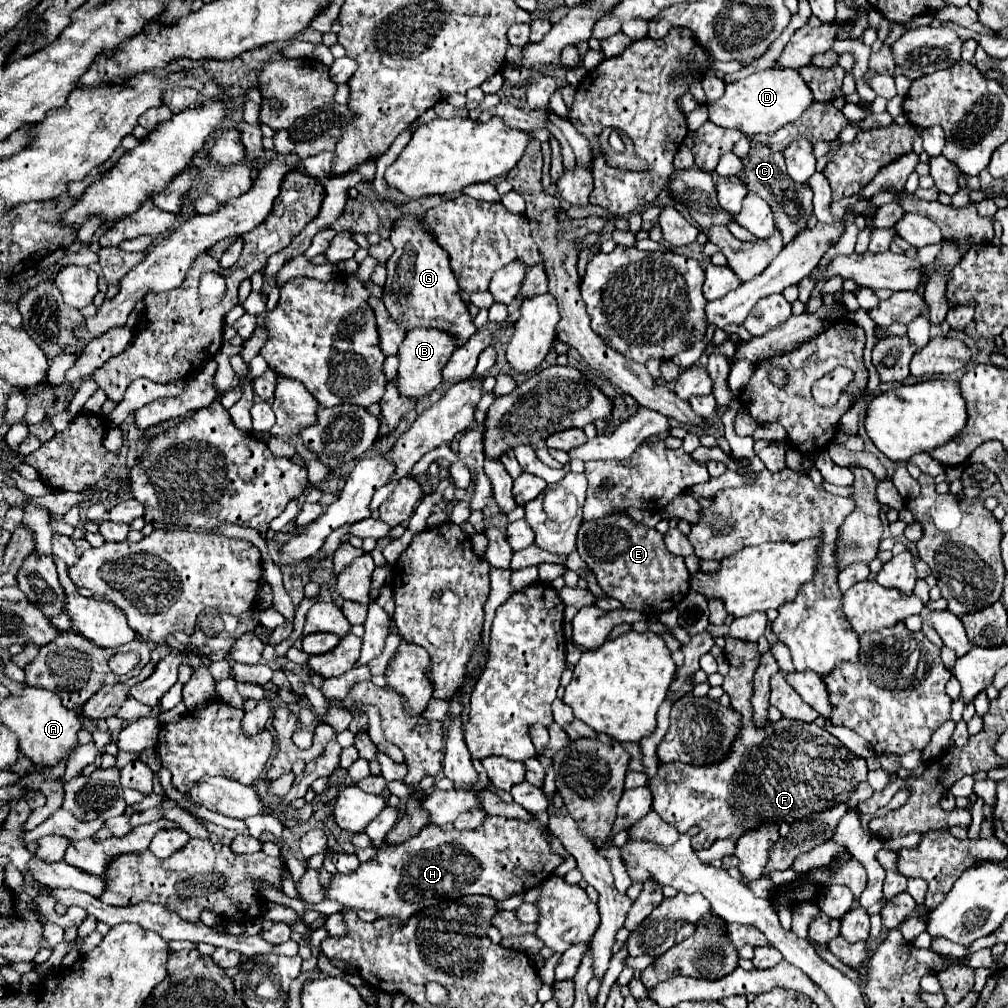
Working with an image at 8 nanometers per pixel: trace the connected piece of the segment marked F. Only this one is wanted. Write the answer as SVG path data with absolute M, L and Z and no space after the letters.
M727 636L725 658L727 658L727 662L729 662L729 672L723 676L721 688L731 696L731 708L737 710L737 712L743 716L743 728L741 728L741 732L739 732L739 736L737 736L737 740L735 740L735 744L733 744L733 748L731 748L731 752L729 752L729 758L725 758L723 762L713 764L713 766L689 766L689 764L681 764L681 762L661 764L661 766L657 768L657 774L649 780L649 788L651 788L651 794L653 794L653 810L655 810L667 824L675 826L679 834L689 834L689 836L691 836L691 846L693 846L693 850L709 848L709 846L711 846L715 840L719 840L719 838L735 838L735 840L737 840L741 834L745 834L747 830L757 828L761 822L777 822L777 824L789 822L789 824L791 824L791 822L795 822L795 820L801 820L801 818L805 818L807 814L817 812L817 810L813 810L813 802L809 802L809 798L825 798L825 802L847 802L849 796L853 794L853 790L855 790L863 780L867 780L867 764L865 764L865 760L863 760L861 756L849 752L837 738L833 738L827 730L819 728L817 724L803 724L803 722L797 722L797 720L787 720L787 718L783 718L783 720L777 722L777 724L769 722L765 728L755 728L755 726L753 726L753 720L751 720L749 698L751 698L751 678L753 678L753 672L755 672L755 668L757 668L757 664L759 664L759 650L757 650L757 644L755 644L755 642L735 640L735 638Z

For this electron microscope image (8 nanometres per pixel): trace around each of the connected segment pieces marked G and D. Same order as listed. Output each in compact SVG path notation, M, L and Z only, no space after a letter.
M401 216L393 226L389 240L395 252L389 262L385 262L387 282L383 286L381 300L385 302L393 322L405 326L407 332L413 328L443 330L451 334L457 346L463 346L477 332L477 328L471 320L467 304L461 298L461 290L449 266L447 252L441 250L433 236L421 226L421 218L413 216Z
M769 68L755 72L747 78L735 80L731 84L725 84L725 94L721 98L703 100L701 104L709 112L709 122L723 128L741 130L745 136L753 138L757 134L773 134L781 126L797 120L809 108L811 102L813 94L797 70Z

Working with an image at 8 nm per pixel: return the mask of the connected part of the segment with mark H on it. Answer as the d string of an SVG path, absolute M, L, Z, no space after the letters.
M487 816L485 826L479 826L477 830L455 830L451 824L447 826L427 824L415 838L393 848L383 846L373 860L363 862L355 872L333 874L331 884L323 888L325 898L337 900L339 904L351 910L363 908L377 912L377 916L381 918L399 918L399 920L407 920L417 910L425 908L427 902L449 900L453 890L461 890L461 896L481 894L493 900L507 900L515 894L523 894L533 886L539 886L565 860L565 856L551 852L551 844L545 832L547 828L537 820L503 818L503 816Z

